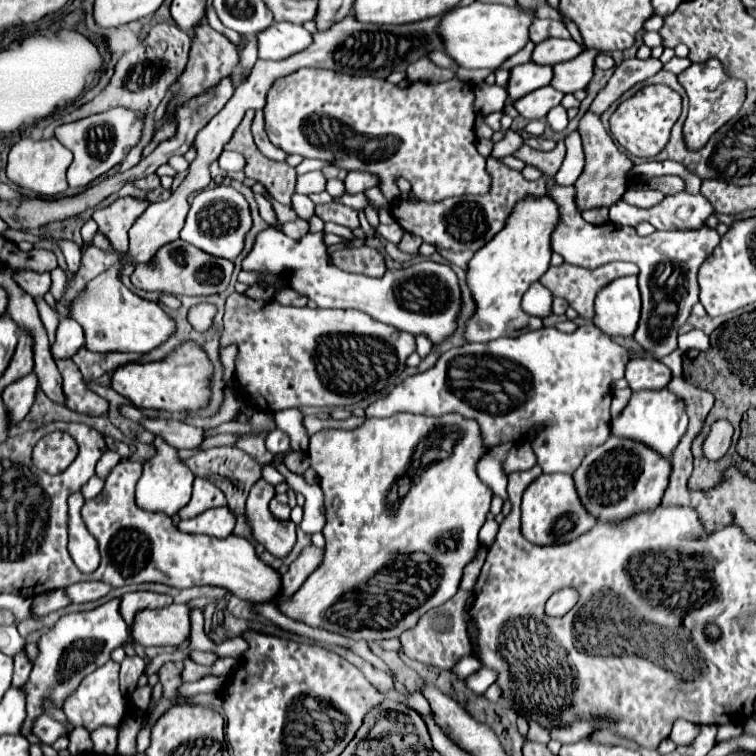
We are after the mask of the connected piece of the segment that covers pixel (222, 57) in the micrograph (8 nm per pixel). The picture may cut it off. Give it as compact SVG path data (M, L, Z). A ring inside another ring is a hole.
M199 24L199 26L195 28L193 44L191 44L191 50L189 50L187 68L185 68L185 70L181 72L181 76L177 78L179 90L173 94L171 102L167 104L167 116L169 116L169 118L167 118L165 124L155 132L153 140L143 148L143 158L145 158L159 142L163 142L165 138L171 138L171 136L175 134L175 110L177 110L177 106L189 102L191 98L195 98L195 96L199 96L199 94L205 94L205 92L211 90L211 88L215 88L225 76L229 76L229 74L233 72L233 68L235 68L237 64L239 64L239 50L237 50L237 46L235 46L231 40L227 40L223 34L219 34L217 30L213 30L211 26Z

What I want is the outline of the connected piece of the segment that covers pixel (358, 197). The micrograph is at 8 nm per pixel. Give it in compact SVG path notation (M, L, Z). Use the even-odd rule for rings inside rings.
M361 192L361 194L355 194L355 196L349 196L349 194L345 194L339 202L343 202L345 206L351 206L351 208L355 208L355 210L365 210L367 206L369 206L369 200L367 200L367 196Z

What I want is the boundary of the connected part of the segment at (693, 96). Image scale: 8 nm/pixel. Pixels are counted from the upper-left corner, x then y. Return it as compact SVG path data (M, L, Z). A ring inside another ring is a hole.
M719 60L691 64L685 72L679 74L679 84L683 84L689 96L689 114L683 124L683 140L689 150L699 150L707 144L707 140L719 129L719 126L723 126L727 120L731 120L739 112L745 100L745 84L741 80L729 78L723 66L719 64Z

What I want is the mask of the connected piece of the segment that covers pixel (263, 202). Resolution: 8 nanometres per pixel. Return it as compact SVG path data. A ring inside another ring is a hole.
M255 193L259 214L269 225L276 225L276 214L271 204L260 194Z

